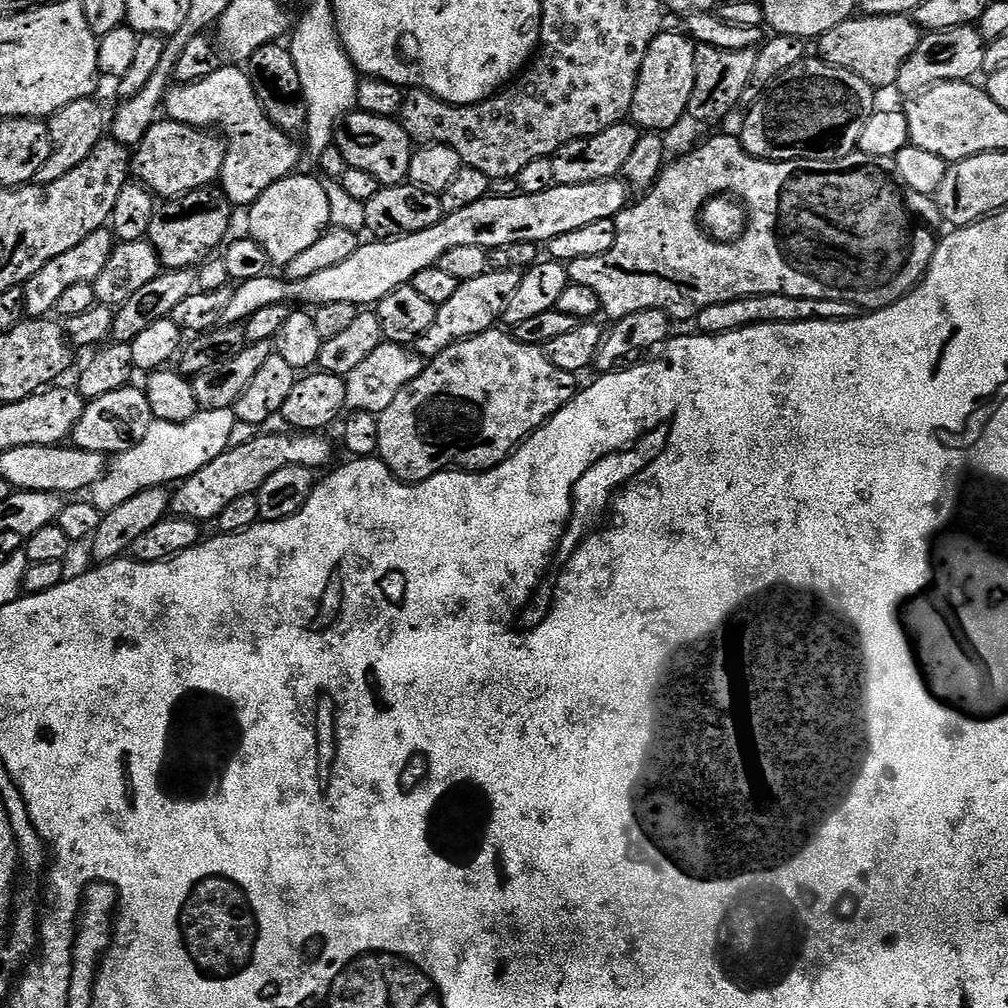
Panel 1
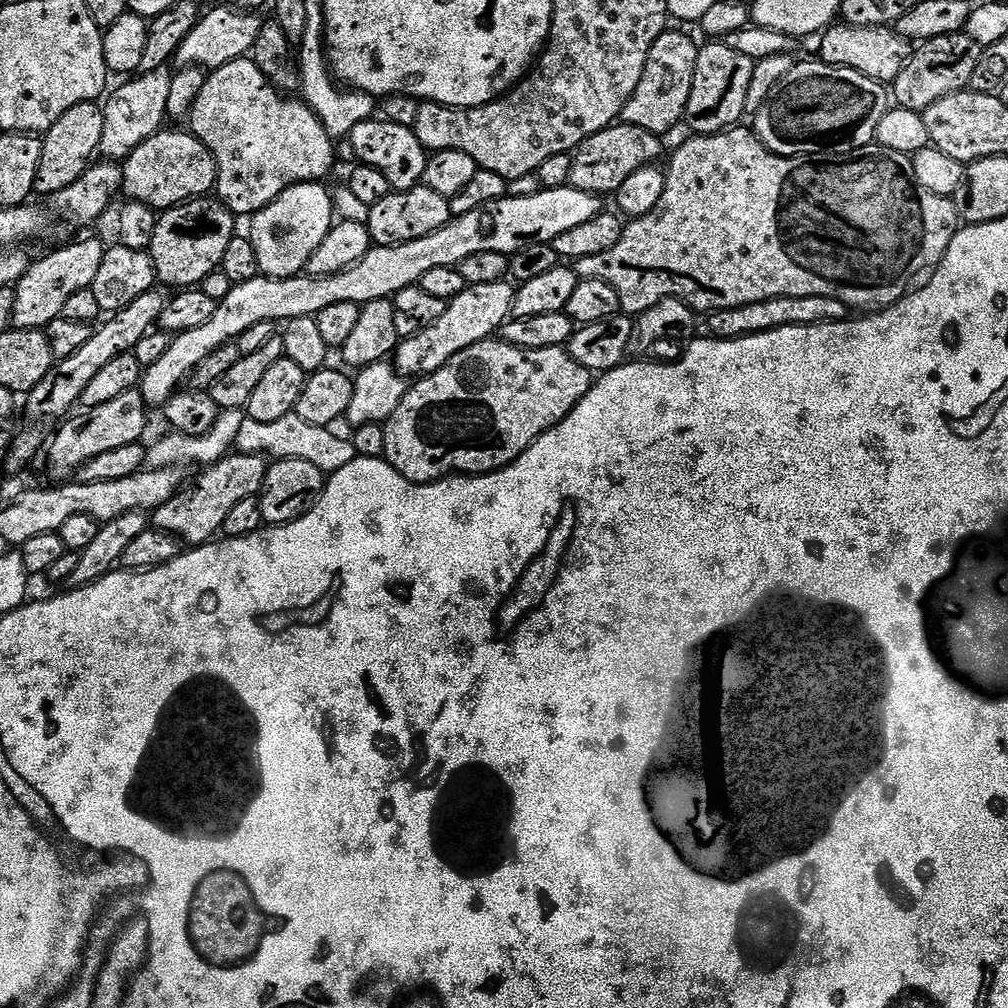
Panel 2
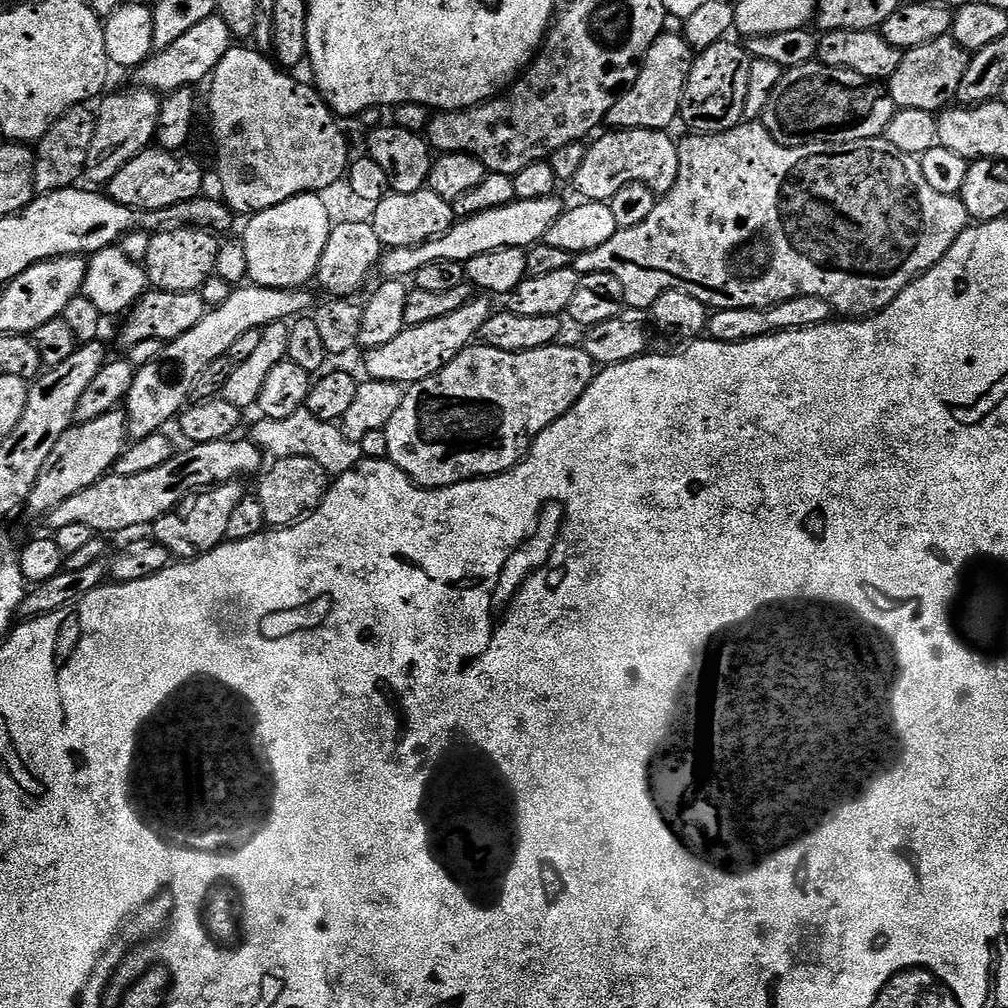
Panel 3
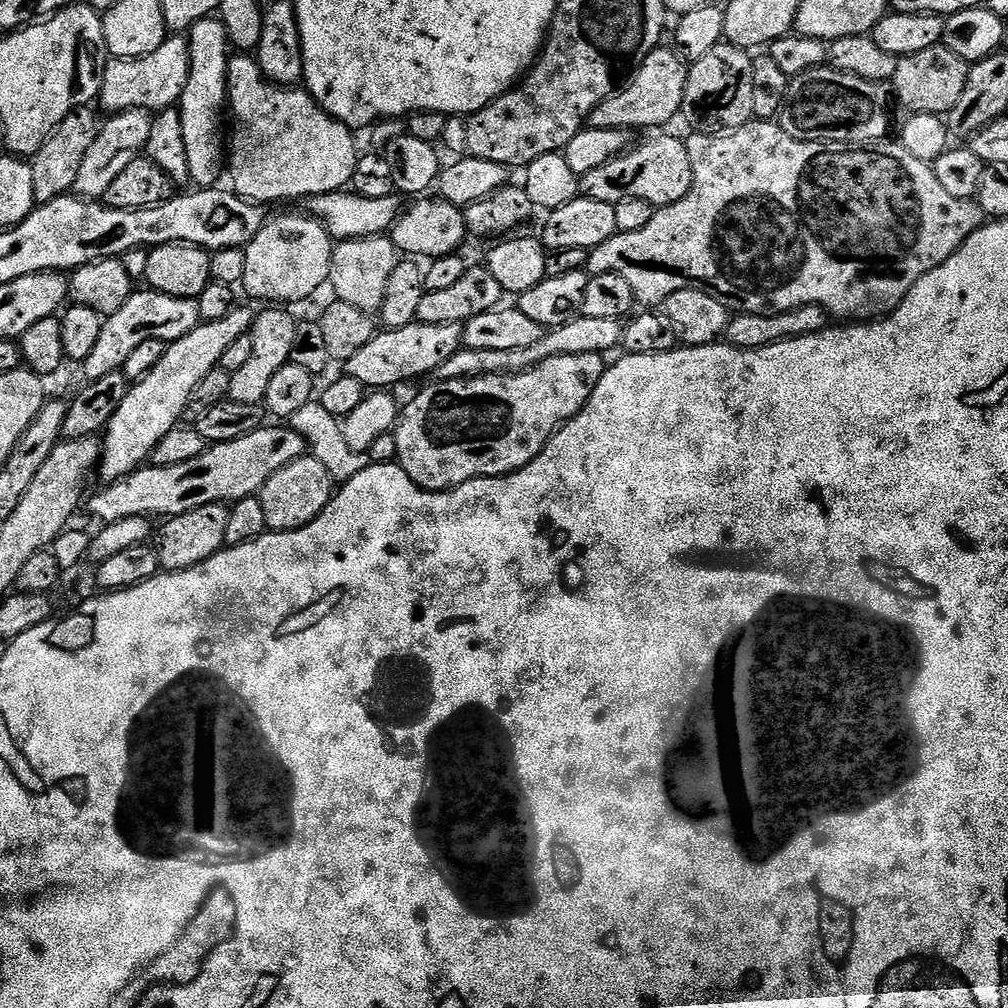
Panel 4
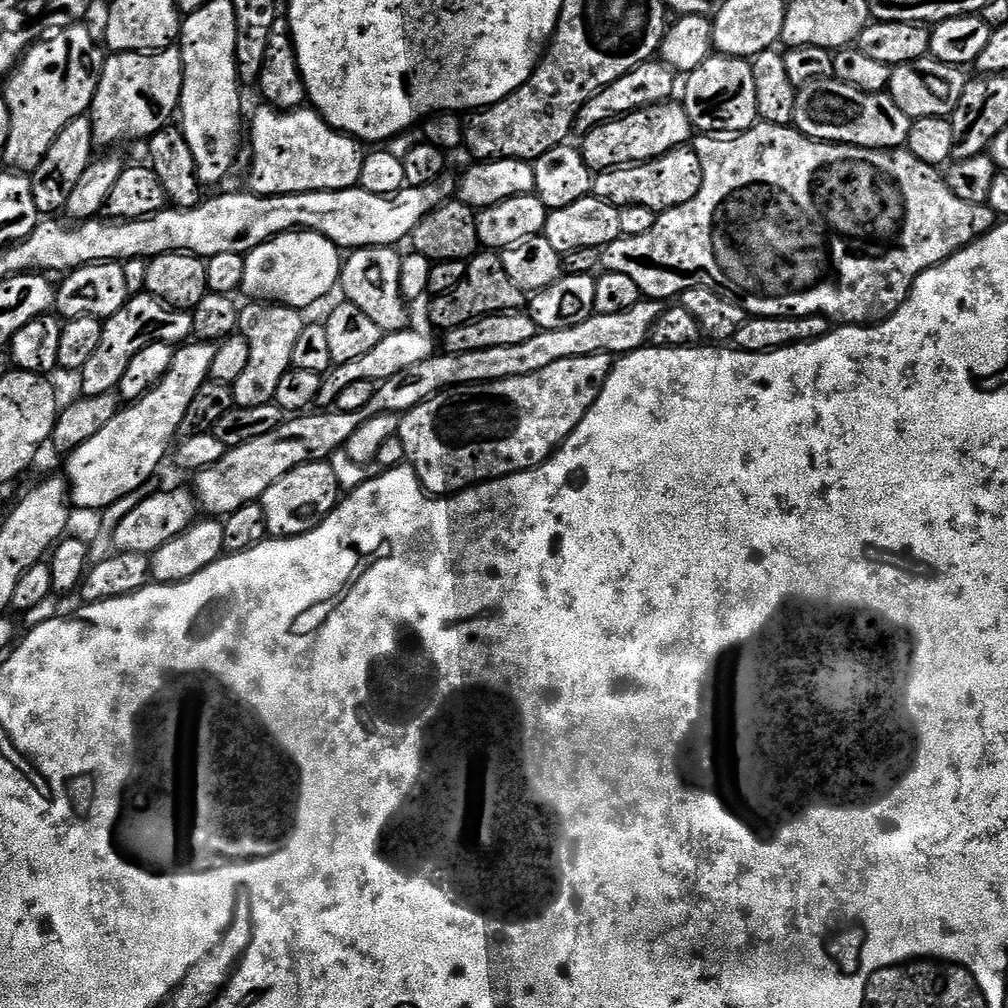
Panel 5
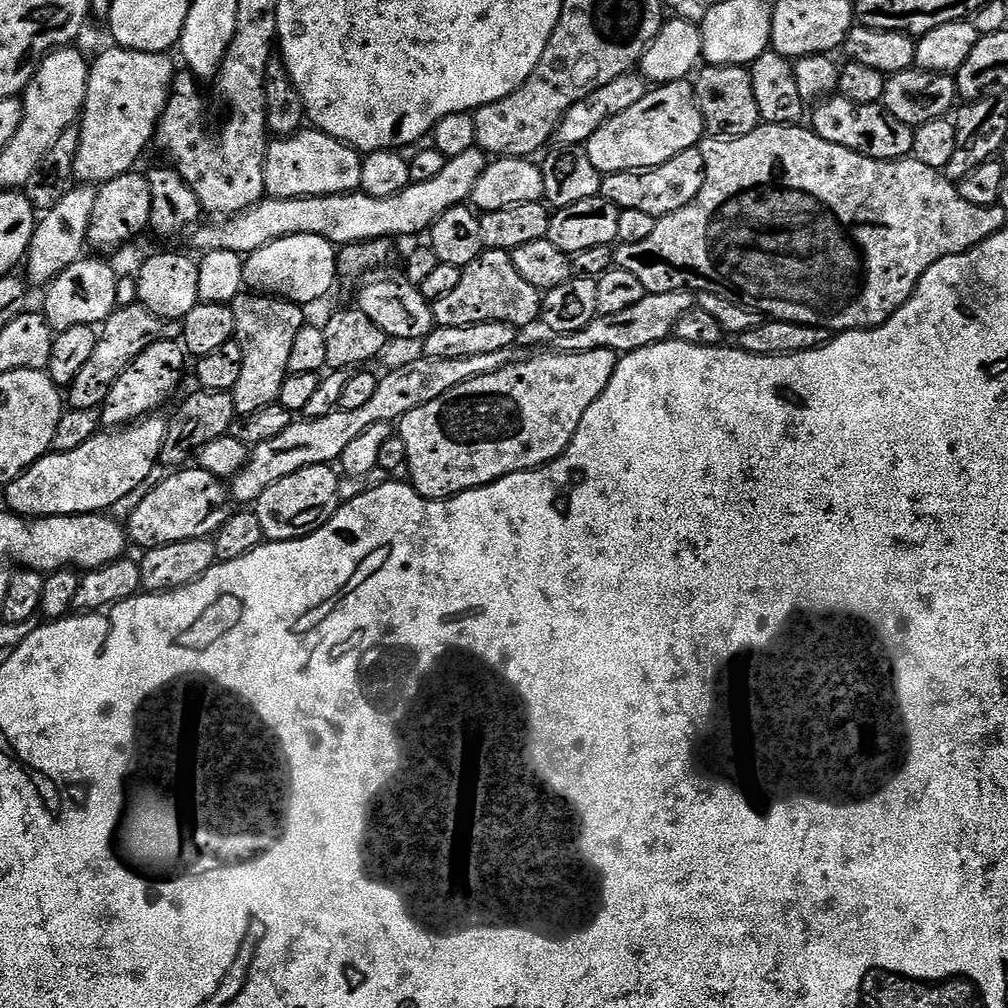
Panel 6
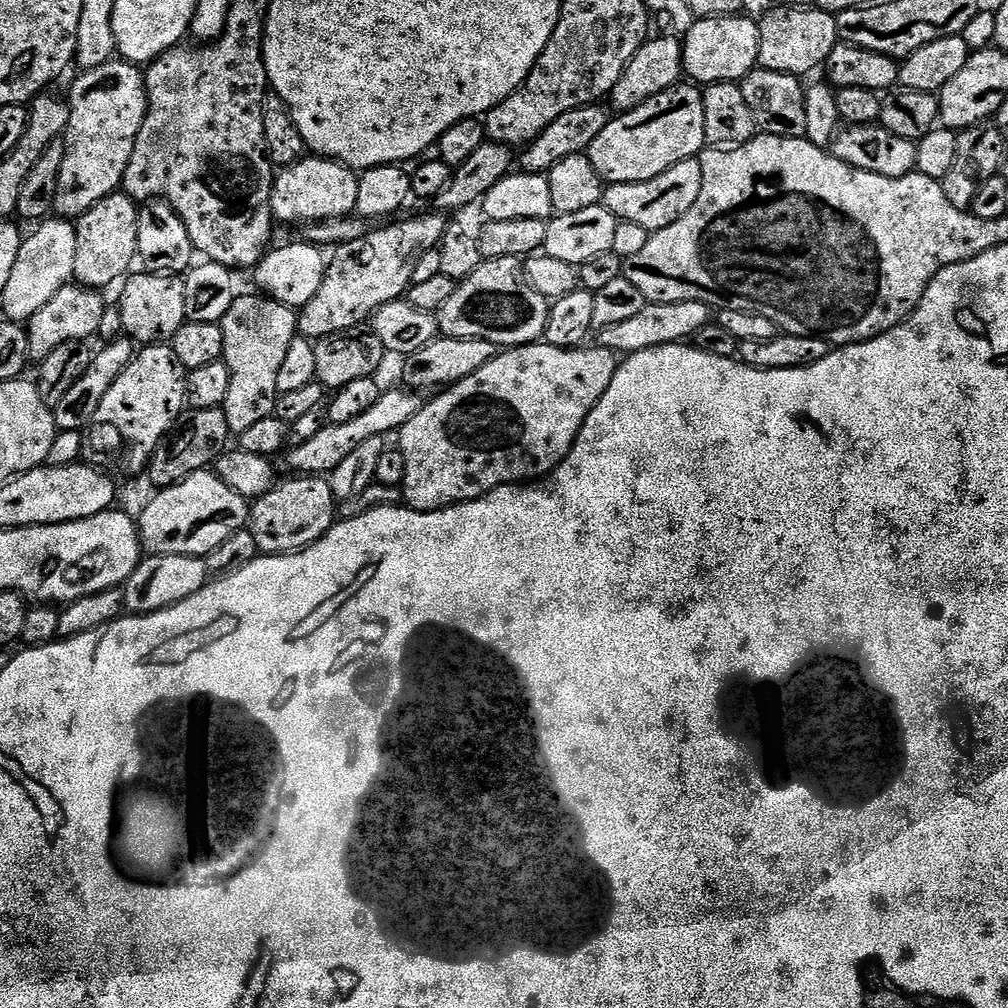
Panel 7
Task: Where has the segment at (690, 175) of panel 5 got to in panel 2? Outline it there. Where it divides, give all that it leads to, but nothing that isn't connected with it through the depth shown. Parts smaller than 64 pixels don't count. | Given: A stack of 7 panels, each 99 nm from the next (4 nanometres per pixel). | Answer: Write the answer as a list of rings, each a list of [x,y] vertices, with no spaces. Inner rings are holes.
[[[617,122],[606,130],[586,138],[571,153],[572,161],[568,171],[568,184],[571,187],[593,194],[614,194],[634,170],[647,164],[656,164],[664,148],[660,145],[661,137],[650,130],[642,130],[633,124]]]

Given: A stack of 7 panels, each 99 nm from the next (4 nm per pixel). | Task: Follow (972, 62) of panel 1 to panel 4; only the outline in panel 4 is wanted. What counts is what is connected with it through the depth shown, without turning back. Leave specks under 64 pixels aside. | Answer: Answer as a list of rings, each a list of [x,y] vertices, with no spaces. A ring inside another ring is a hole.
[[[943,43],[935,44],[930,46],[930,50],[922,50],[919,54],[899,57],[890,88],[895,99],[896,96],[900,99],[901,106],[909,108],[909,113],[925,112],[944,116],[958,106],[958,98],[962,98],[962,90],[966,90],[969,67],[968,61],[958,58],[958,54],[944,47]]]

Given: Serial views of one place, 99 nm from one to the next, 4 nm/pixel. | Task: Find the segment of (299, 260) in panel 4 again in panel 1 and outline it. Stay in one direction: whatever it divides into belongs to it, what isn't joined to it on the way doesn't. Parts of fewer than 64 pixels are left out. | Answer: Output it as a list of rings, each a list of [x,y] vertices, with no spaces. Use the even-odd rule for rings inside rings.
[[[293,174],[285,180],[274,182],[262,198],[258,198],[247,209],[247,235],[259,242],[262,250],[271,258],[273,265],[286,266],[294,262],[302,250],[307,250],[313,242],[333,223],[332,204],[328,201],[328,192],[312,176]]]

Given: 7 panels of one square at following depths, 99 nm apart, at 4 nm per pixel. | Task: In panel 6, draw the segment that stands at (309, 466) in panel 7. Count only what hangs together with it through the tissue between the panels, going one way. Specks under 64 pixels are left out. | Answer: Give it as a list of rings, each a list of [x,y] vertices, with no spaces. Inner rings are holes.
[[[503,348],[490,354],[474,354],[466,358],[419,358],[390,369],[385,376],[381,375],[377,379],[370,402],[358,406],[358,410],[337,410],[313,420],[297,419],[286,430],[282,430],[278,438],[270,438],[270,442],[255,445],[242,471],[231,477],[231,499],[237,505],[252,506],[262,490],[274,486],[274,482],[278,482],[278,478],[286,478],[286,474],[294,474],[306,466],[335,465],[342,450],[346,450],[346,446],[350,446],[350,442],[354,442],[362,430],[370,430],[370,426],[375,424],[398,422],[410,410],[426,406],[426,402],[434,402],[434,398],[442,398],[442,394],[446,394],[446,390],[454,390],[454,386],[462,386],[462,382],[470,382],[470,378],[502,370],[507,364],[513,363],[512,354],[509,349]]]

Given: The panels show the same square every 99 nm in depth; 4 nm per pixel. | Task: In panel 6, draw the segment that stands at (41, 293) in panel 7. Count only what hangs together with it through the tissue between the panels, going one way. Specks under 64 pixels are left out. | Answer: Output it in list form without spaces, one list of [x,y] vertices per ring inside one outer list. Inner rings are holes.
[[[73,186],[49,212],[39,217],[36,229],[32,235],[32,241],[28,247],[26,257],[27,279],[36,284],[47,286],[55,280],[58,274],[62,274],[74,263],[85,255],[84,248],[88,244],[88,227],[90,226],[90,214],[94,210],[96,188],[92,186]]]

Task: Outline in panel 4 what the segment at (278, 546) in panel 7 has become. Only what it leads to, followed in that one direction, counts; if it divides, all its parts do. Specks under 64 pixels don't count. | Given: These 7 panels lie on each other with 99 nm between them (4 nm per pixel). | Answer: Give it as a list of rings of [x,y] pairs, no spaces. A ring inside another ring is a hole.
[[[305,454],[282,466],[282,470],[278,470],[260,487],[258,495],[262,510],[266,513],[268,528],[274,532],[292,532],[295,528],[305,528],[324,512],[334,495],[334,481],[321,462],[313,455]]]

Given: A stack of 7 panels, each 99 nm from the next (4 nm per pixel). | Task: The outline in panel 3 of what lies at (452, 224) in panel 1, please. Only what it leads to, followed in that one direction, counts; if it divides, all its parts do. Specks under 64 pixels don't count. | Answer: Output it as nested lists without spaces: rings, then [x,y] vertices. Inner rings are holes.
[[[555,195],[537,200],[513,200],[502,208],[495,208],[486,212],[479,212],[473,216],[461,219],[452,225],[452,229],[442,236],[440,240],[431,240],[417,248],[390,248],[380,257],[379,275],[384,280],[403,280],[415,277],[422,266],[429,262],[464,263],[470,258],[478,258],[478,254],[490,254],[490,250],[503,248],[529,249],[533,244],[543,241],[544,236],[554,226],[562,211],[562,204],[556,201]],[[254,283],[233,287],[230,298],[226,298],[226,302],[222,302],[222,306],[205,311],[202,322],[198,322],[198,326],[194,326],[194,330],[186,330],[186,334],[182,334],[177,340],[165,343],[157,360],[137,368],[134,386],[130,386],[130,394],[126,401],[129,437],[133,441],[141,440],[150,434],[161,431],[167,420],[175,421],[189,403],[194,382],[198,382],[198,374],[202,374],[202,370],[206,370],[206,366],[210,366],[210,362],[226,356],[230,346],[234,346],[234,342],[238,342],[238,338],[242,338],[242,334],[246,334],[250,330],[263,330],[268,324],[279,320],[288,322],[293,318],[303,317],[307,313],[304,311],[308,307],[310,307],[309,309],[313,307],[312,296],[308,291],[307,287],[259,288]]]

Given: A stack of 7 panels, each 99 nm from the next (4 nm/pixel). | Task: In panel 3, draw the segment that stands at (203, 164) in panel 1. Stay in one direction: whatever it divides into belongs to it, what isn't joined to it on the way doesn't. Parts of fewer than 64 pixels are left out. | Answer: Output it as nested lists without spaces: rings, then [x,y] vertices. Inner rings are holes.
[[[149,146],[140,152],[106,185],[106,195],[115,204],[136,208],[139,212],[161,212],[178,206],[187,200],[197,199],[204,188],[204,168],[198,161],[183,164],[175,152],[168,152],[159,146]]]

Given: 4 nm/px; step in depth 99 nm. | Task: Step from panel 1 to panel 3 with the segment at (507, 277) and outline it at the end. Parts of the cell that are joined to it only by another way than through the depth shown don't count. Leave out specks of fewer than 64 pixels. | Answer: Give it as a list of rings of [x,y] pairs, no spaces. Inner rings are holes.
[[[477,295],[462,305],[454,314],[438,318],[438,322],[426,322],[426,326],[405,327],[398,338],[386,342],[386,346],[367,349],[364,368],[367,379],[394,382],[401,386],[411,386],[438,374],[463,348],[479,337],[482,326],[492,317],[493,301],[487,295]]]

